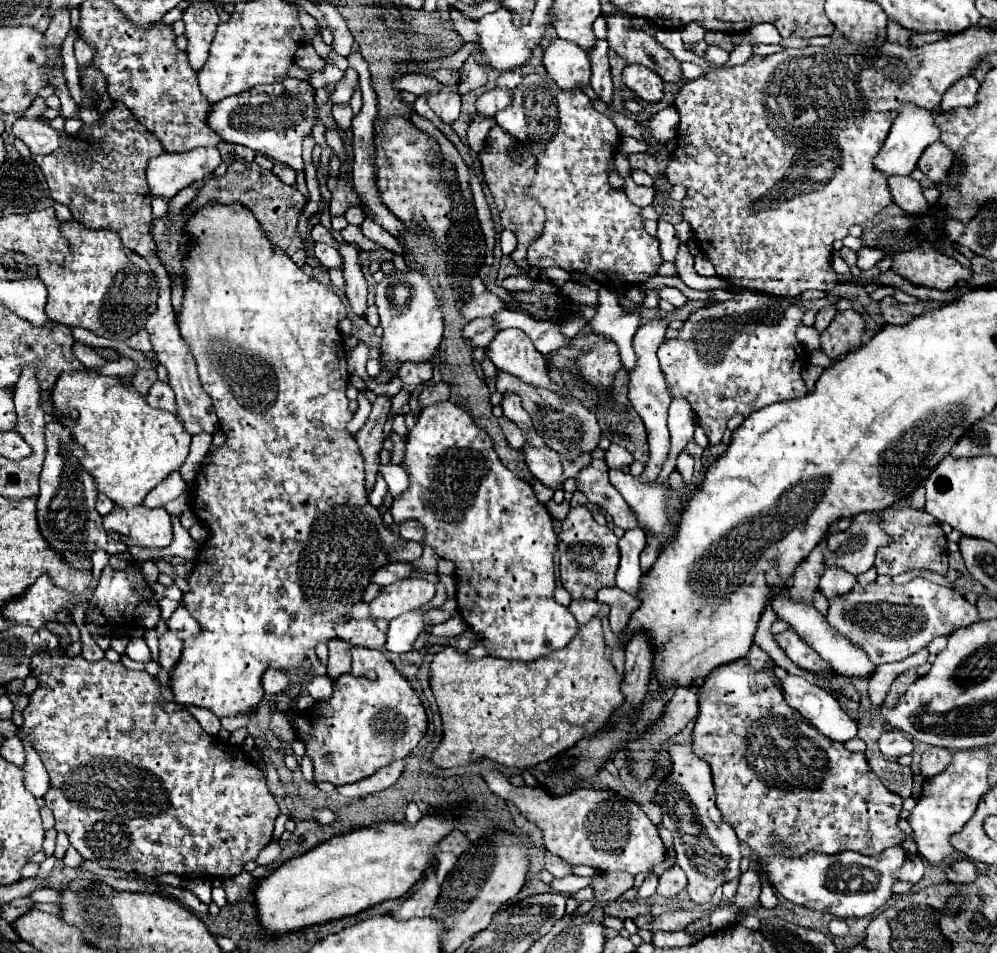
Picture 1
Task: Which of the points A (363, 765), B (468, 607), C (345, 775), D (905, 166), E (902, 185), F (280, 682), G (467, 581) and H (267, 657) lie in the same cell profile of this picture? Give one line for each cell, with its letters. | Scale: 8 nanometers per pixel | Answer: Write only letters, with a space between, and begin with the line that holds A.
A C
B G
D
E
F
H

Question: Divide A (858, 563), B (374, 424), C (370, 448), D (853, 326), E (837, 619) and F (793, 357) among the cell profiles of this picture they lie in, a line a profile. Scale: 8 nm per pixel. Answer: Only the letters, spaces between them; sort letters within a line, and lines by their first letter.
A
B C
D
E
F

